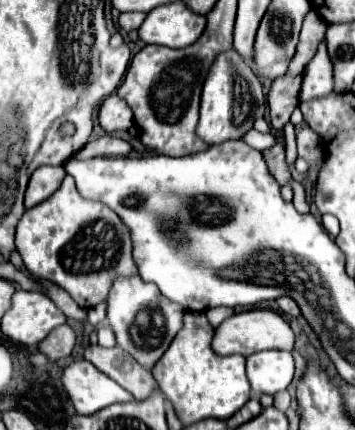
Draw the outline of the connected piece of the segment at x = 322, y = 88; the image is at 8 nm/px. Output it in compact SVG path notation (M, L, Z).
M322 42L318 46L316 56L310 60L310 64L304 70L300 100L308 102L308 100L324 98L324 96L332 94L332 86L334 86L334 80L332 80L332 62L328 58L326 44Z

